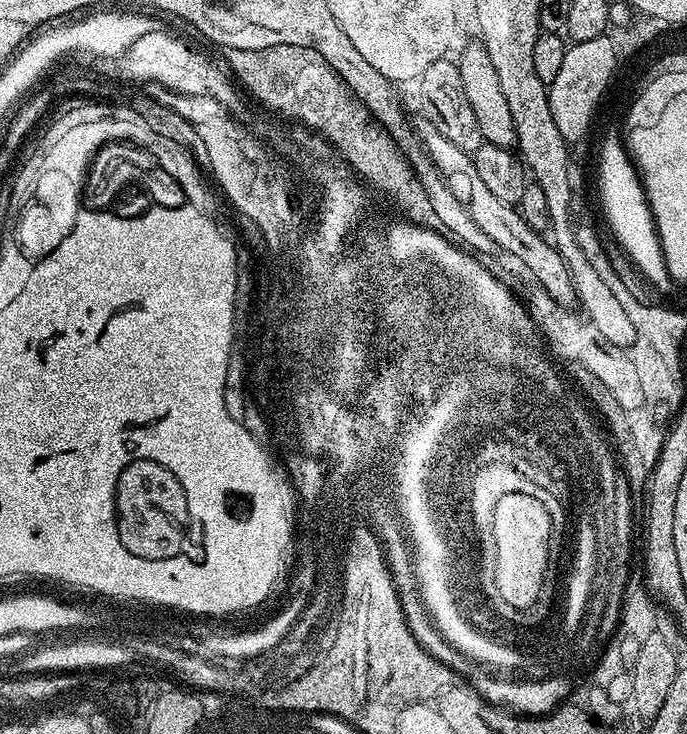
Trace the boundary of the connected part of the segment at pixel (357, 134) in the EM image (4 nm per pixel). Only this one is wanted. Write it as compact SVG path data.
M279 44L266 46L266 50L225 48L222 55L228 59L227 67L240 88L245 93L252 92L251 99L257 105L265 104L269 113L320 133L332 146L340 145L348 153L349 160L356 163L356 168L372 180L370 186L379 184L384 193L391 192L399 200L405 220L427 226L436 224L434 206L430 206L430 198L420 185L405 149L397 145L377 120L372 119L368 107L352 93L346 82L342 82L322 54L302 46Z

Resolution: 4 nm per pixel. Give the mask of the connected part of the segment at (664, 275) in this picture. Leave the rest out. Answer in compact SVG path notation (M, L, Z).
M615 128L605 130L598 152L598 188L602 208L609 224L607 227L636 268L657 288L657 291L662 292L666 282L671 281L671 274L665 266L660 236L656 233L655 220L652 216L652 209L648 207L643 181L625 148L621 131Z

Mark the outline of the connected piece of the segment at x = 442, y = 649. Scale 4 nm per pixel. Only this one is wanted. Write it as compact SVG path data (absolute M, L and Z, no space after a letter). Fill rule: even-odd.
M420 602L415 606L416 614L414 614L414 620L421 627L415 632L416 641L435 660L442 662L442 666L446 666L451 672L456 672L463 683L474 689L477 694L482 698L486 698L490 703L517 714L543 716L549 712L556 711L571 697L570 695L573 695L574 688L568 685L568 681L564 681L564 679L549 681L541 681L538 678L532 678L532 680L503 680L500 677L503 675L493 674L485 665L480 664L477 660L471 660L467 654L455 648L449 640L444 638L424 604ZM491 674L496 676L491 676Z

